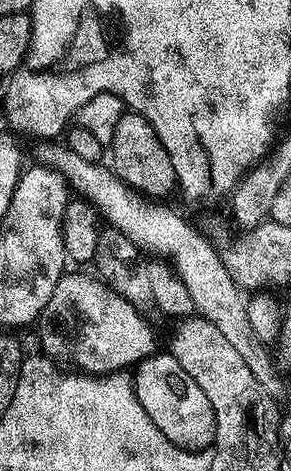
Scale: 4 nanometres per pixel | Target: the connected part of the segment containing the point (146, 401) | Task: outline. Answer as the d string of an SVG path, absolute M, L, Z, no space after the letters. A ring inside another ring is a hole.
M162 350L137 365L132 376L136 398L144 406L144 414L152 418L152 426L184 452L206 452L213 445L216 434L216 418L208 397L171 356ZM162 352L162 353L161 353ZM138 372L138 373L137 373Z

